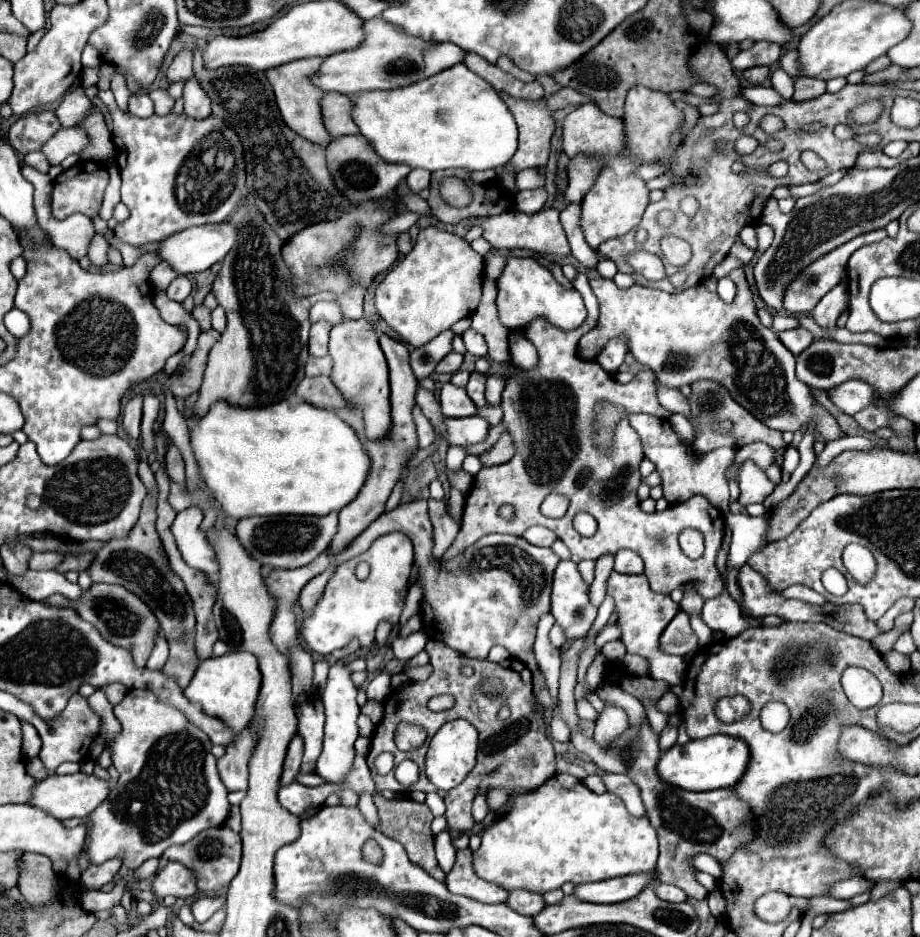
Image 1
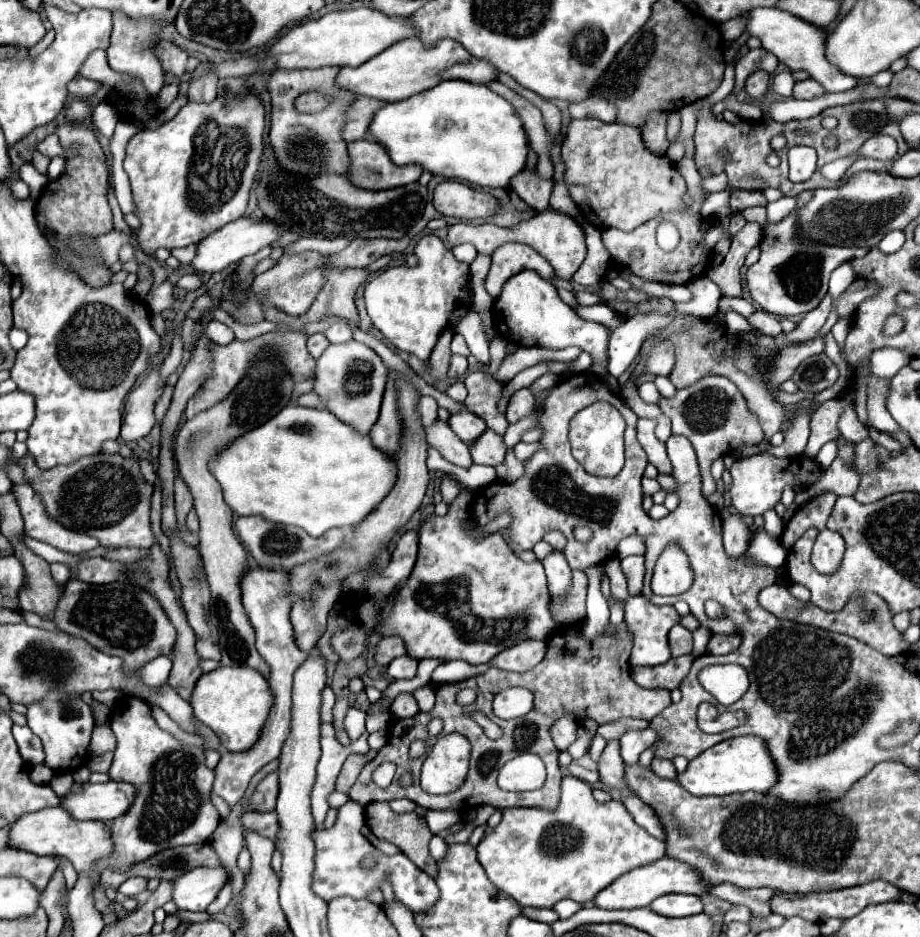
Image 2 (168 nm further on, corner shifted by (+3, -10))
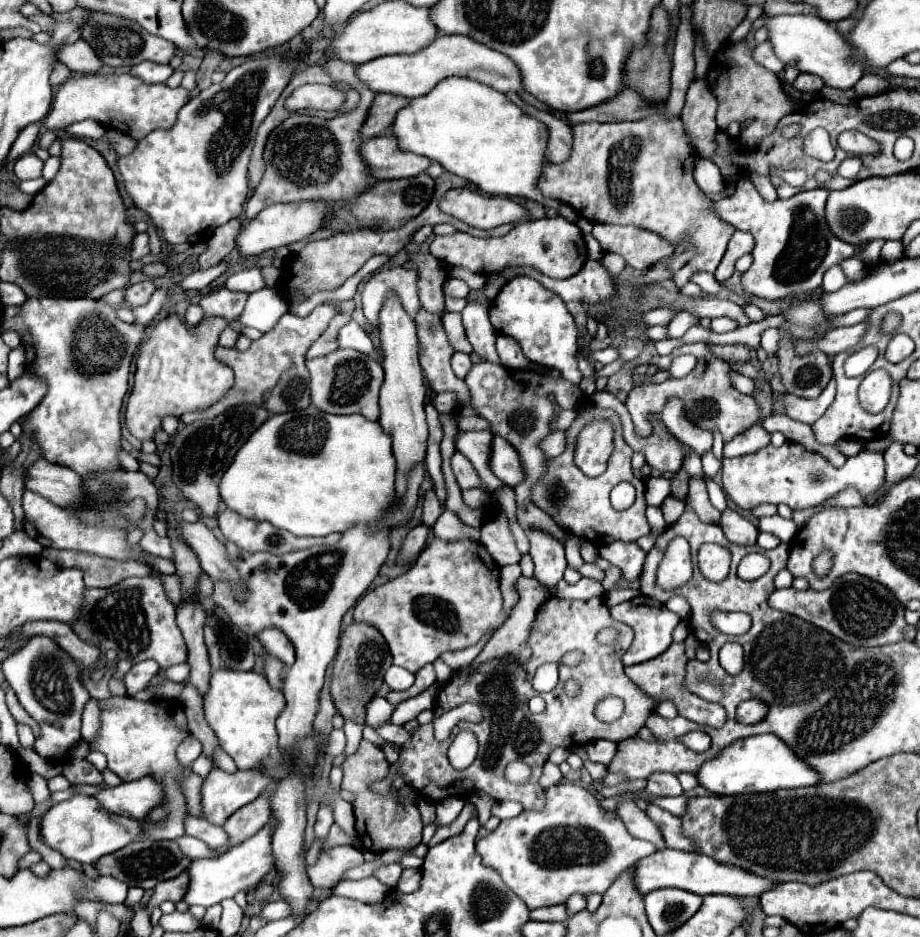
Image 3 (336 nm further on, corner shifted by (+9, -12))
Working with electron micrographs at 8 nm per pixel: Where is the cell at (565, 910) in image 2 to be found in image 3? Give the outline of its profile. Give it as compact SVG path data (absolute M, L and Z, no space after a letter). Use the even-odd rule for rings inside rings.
M574 893L568 901L566 901L566 907L570 913L578 913L582 909L586 909L586 895L582 893Z

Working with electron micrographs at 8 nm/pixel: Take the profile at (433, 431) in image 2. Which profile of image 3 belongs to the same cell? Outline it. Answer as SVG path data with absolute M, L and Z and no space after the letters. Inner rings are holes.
M458 451L452 457L452 471L460 489L472 489L472 487L482 489L482 481L478 481L478 473L474 473L474 467L470 465L470 461Z

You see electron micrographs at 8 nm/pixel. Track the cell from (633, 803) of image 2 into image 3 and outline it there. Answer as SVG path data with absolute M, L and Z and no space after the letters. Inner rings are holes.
M650 803L650 805L646 807L646 813L648 813L648 817L662 829L662 835L664 835L668 847L680 849L680 851L684 851L684 847L686 847L686 851L694 851L694 849L696 849L696 843L694 843L690 837L684 837L680 817L676 817L676 815L664 811L664 809L660 809L660 807L654 805L654 803Z

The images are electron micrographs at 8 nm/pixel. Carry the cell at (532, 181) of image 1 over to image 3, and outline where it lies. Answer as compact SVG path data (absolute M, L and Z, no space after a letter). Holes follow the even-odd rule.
M508 93L508 97L516 105L520 105L530 117L536 117L538 121L542 121L548 127L548 131L550 131L550 145L548 145L548 151L546 151L548 161L550 163L556 163L556 165L560 165L562 161L568 161L570 149L572 149L572 129L570 129L570 125L566 125L564 121L552 117L546 111L538 111L536 107L526 105L520 99L520 95L516 95L516 93Z

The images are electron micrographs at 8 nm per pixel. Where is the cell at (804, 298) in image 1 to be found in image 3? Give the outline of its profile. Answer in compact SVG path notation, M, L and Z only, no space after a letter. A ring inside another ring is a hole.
M742 177L736 183L736 191L732 197L726 197L722 201L714 203L714 211L718 213L720 219L724 219L726 223L734 225L740 231L748 231L752 233L756 247L752 251L754 255L754 263L752 267L742 275L742 289L750 295L758 295L764 299L782 299L788 295L806 295L806 293L814 293L822 287L822 275L830 265L840 263L846 257L852 257L856 253L856 247L838 239L826 223L826 215L824 215L824 207L826 207L826 199L828 199L828 189L812 189L812 191L800 191L790 199L776 199L772 203L764 201L760 197L760 193L756 191L756 187Z

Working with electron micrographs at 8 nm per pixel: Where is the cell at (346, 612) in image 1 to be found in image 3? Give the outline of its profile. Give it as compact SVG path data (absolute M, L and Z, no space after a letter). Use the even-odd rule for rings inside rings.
M416 525L416 527L412 527L410 533L408 533L408 537L404 539L402 553L398 555L398 563L400 565L410 563L426 547L428 537L430 537L430 527L428 525Z

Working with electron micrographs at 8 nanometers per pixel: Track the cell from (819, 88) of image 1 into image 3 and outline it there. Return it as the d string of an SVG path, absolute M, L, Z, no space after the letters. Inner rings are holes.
M800 73L800 75L796 77L796 81L792 83L792 87L794 87L796 91L814 93L814 91L820 91L820 89L824 87L824 81L818 79L818 77L814 77L812 73Z

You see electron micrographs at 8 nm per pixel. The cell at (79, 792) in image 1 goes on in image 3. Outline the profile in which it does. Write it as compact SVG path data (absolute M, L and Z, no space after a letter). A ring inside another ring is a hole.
M142 777L130 783L120 783L118 787L108 787L96 795L102 807L116 815L126 815L132 819L144 819L150 809L156 809L164 801L162 785L152 777Z

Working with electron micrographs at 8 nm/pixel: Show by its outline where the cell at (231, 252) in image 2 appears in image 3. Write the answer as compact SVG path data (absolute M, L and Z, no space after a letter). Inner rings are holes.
M296 201L296 203L280 203L274 207L266 207L258 213L256 219L242 225L242 229L236 237L236 247L240 249L240 253L260 255L262 251L268 251L268 249L292 245L292 243L306 239L312 233L320 231L322 221L326 221L328 215L330 215L330 209L326 209L324 201Z

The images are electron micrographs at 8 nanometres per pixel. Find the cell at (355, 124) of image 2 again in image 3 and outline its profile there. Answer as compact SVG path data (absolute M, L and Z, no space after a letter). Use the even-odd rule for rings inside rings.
M390 93L376 95L376 99L370 107L368 119L362 127L364 139L372 139L372 137L378 137L378 135L386 133L392 127L396 113L402 107L406 107L408 103L410 103L408 97L398 97L398 95L390 95Z

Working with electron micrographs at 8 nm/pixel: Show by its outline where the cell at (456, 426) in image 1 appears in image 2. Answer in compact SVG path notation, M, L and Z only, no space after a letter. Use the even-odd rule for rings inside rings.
M486 429L476 441L470 443L470 453L472 453L472 461L474 463L482 463L482 465L498 465L504 461L504 453L506 447L502 443L502 437L496 435L494 431Z

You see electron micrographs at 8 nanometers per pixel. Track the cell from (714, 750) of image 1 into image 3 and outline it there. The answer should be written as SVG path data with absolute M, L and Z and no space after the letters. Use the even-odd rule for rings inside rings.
M754 735L738 739L728 745L716 759L702 765L698 781L704 789L718 795L740 795L740 793L768 793L778 789L796 789L820 783L818 773L806 765L780 737L776 735Z

